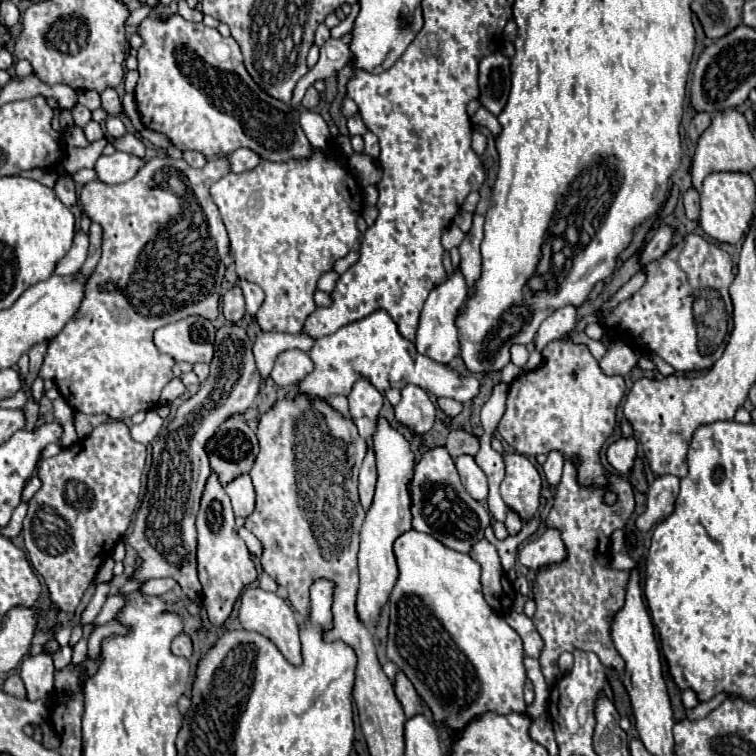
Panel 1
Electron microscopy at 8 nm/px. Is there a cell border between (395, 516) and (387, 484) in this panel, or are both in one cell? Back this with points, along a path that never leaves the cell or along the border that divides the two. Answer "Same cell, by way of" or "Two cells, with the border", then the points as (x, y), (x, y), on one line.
Same cell, by way of (393, 500)

